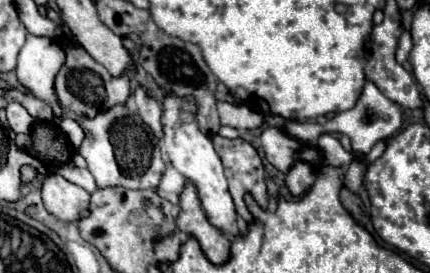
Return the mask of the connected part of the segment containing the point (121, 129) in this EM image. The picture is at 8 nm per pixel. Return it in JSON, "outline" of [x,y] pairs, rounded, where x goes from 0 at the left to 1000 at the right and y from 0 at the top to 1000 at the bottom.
{"outline":[[[267,381],[226,425],[188,425],[184,462],[198,484],[198,513],[184,564],[202,586],[202,615],[216,637],[230,689],[286,681],[286,689],[365,689],[374,645],[388,615],[370,513],[342,454],[333,454],[319,418],[309,418],[291,381]]]}

